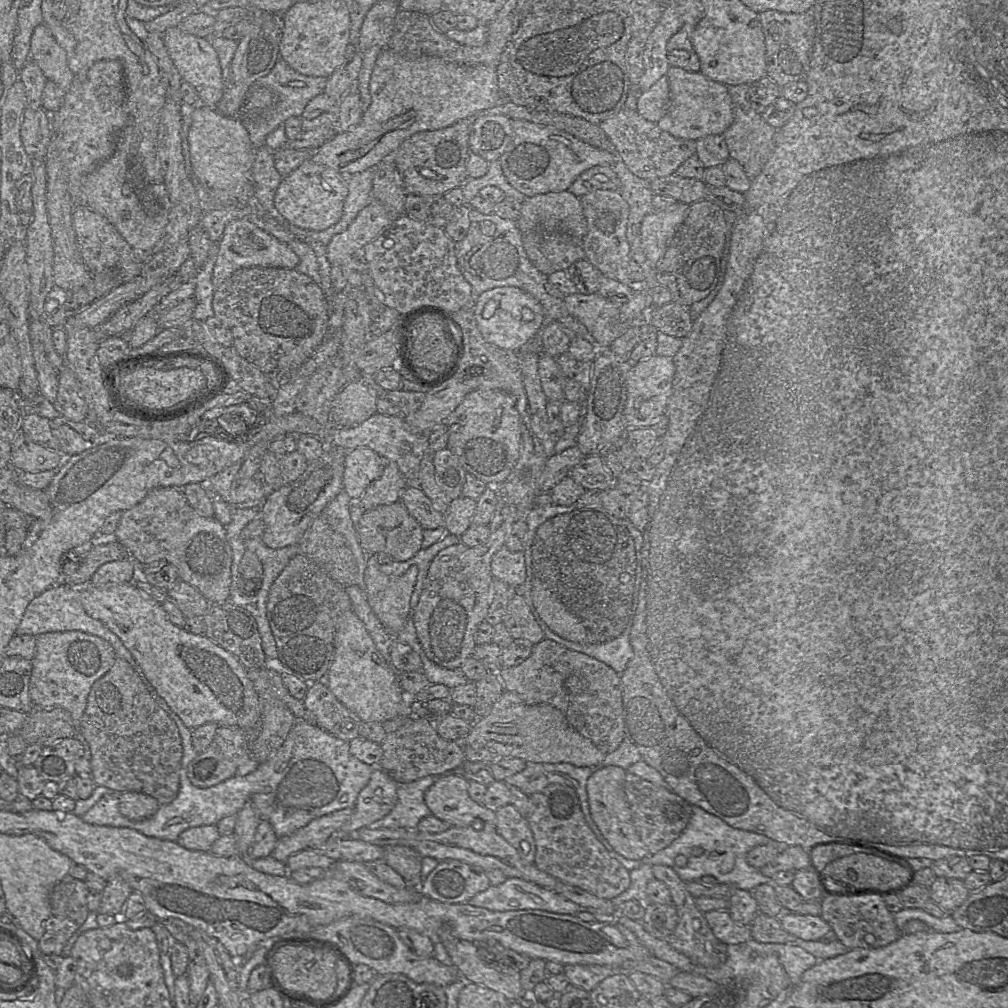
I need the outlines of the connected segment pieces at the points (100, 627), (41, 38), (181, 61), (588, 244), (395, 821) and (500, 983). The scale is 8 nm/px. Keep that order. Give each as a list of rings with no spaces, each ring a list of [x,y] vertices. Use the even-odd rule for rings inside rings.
[[[59,583],[36,596],[27,606],[16,635],[29,634],[37,636],[47,632],[62,632],[77,630],[98,636],[106,640],[114,648],[117,657],[125,659],[135,669],[136,661],[124,646],[121,639],[105,624],[89,616],[81,602],[81,587],[67,583]]]
[[[44,23],[33,30],[30,59],[37,63],[47,80],[54,82],[64,93],[69,91],[74,74],[68,65],[66,52]]]
[[[171,27],[163,33],[167,51],[177,67],[182,80],[192,84],[200,97],[200,103],[216,107],[225,90],[225,80],[216,50],[210,38],[202,38],[186,33],[179,27]]]
[[[596,190],[580,197],[583,215],[587,222],[587,233],[582,239],[585,258],[602,275],[629,285],[634,290],[636,284],[630,277],[630,245],[626,232],[629,205],[620,191]]]
[[[426,776],[421,779],[397,784],[398,800],[392,811],[380,820],[371,823],[370,830],[405,828],[417,830],[418,823],[431,815],[424,801],[424,793],[439,776]]]
[[[443,924],[439,929],[439,942],[443,944],[453,965],[467,983],[475,983],[499,992],[511,1002],[518,1001],[525,993],[519,973],[504,974],[495,965],[491,966],[483,961],[477,944],[454,937],[449,925]]]

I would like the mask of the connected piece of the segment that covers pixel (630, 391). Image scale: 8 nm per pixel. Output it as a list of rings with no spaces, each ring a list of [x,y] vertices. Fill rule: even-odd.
[[[652,355],[633,363],[627,376],[627,399],[624,408],[624,419],[629,428],[651,427],[662,415],[672,395],[675,365],[672,357]]]

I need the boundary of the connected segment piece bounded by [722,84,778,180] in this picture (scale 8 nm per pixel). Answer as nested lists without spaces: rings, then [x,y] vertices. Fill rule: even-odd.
[[[751,85],[727,86],[733,104],[734,121],[722,134],[727,144],[730,158],[738,161],[746,175],[752,180],[762,171],[774,150],[774,138],[778,129],[768,124],[751,105]]]

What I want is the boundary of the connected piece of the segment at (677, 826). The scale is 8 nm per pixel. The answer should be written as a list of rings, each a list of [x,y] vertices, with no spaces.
[[[627,772],[624,790],[630,806],[632,820],[649,855],[654,855],[670,845],[686,828],[692,807],[670,790]]]

